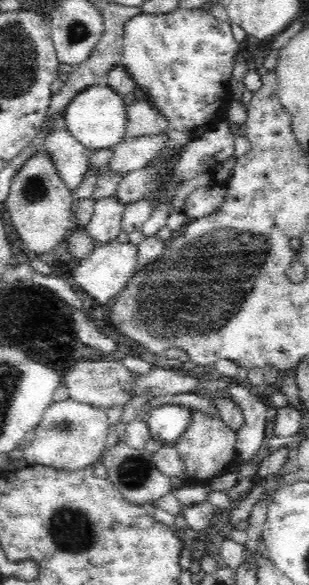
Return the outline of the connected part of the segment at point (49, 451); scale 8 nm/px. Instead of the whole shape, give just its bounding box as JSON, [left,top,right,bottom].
[22,398,109,471]

